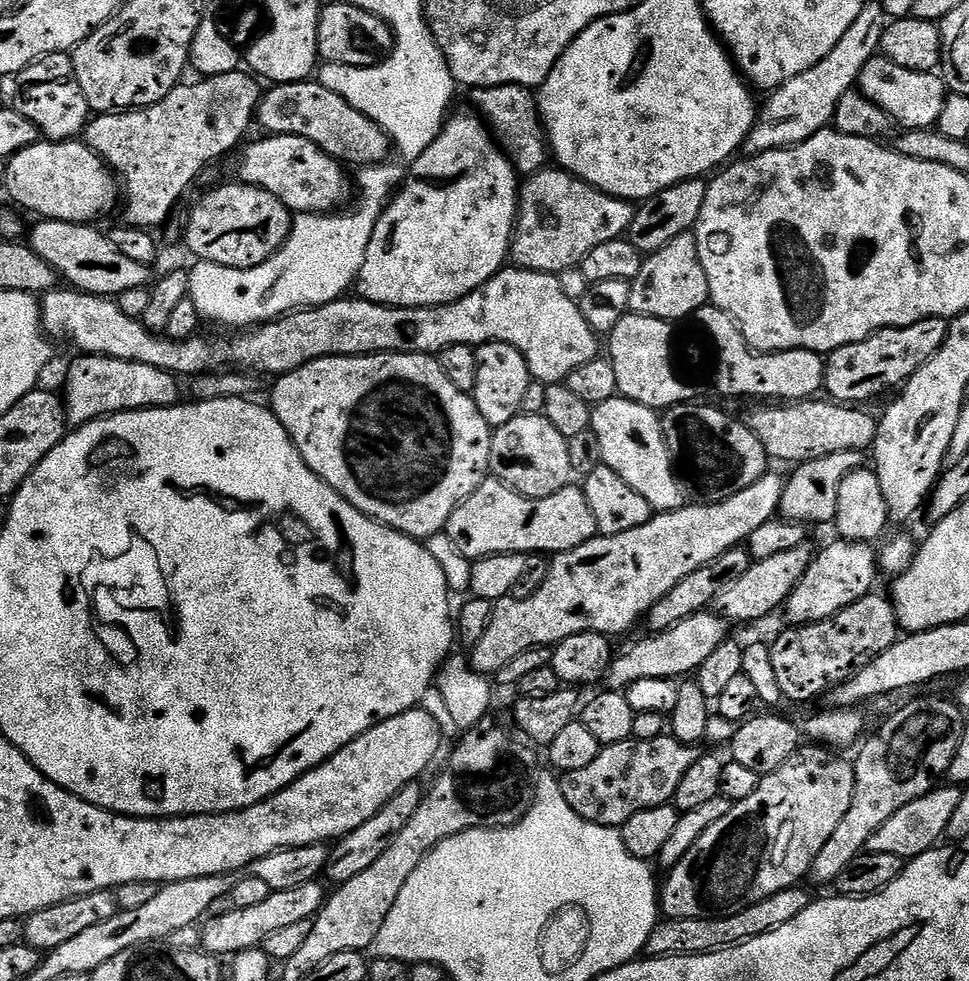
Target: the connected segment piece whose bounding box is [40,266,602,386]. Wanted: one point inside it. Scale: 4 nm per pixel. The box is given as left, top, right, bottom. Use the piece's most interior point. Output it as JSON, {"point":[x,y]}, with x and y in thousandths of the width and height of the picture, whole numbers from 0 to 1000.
{"point":[544,316]}

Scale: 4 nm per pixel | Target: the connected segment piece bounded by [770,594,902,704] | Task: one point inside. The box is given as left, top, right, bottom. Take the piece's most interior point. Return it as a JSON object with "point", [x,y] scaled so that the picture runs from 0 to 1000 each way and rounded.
{"point":[835,673]}

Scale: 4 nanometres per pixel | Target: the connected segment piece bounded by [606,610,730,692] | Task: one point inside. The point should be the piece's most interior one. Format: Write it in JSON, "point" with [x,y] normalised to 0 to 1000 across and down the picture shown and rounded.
{"point":[691,667]}

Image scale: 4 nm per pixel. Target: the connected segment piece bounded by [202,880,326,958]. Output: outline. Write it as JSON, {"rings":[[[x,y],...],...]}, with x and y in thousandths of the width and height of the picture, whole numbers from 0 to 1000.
{"rings":[[[330,897],[312,899],[312,903],[303,903],[303,907],[281,909],[275,919],[257,926],[244,926],[240,931],[229,936],[212,937],[208,942],[209,969],[224,977],[238,977],[259,966],[267,966],[283,952],[283,948],[294,946],[307,940],[322,938],[334,924],[336,908]]]}

